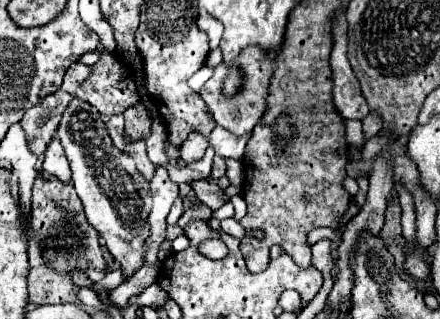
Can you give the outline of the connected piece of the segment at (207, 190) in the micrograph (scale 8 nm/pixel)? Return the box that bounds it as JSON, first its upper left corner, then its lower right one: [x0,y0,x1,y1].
[192,180,230,210]

